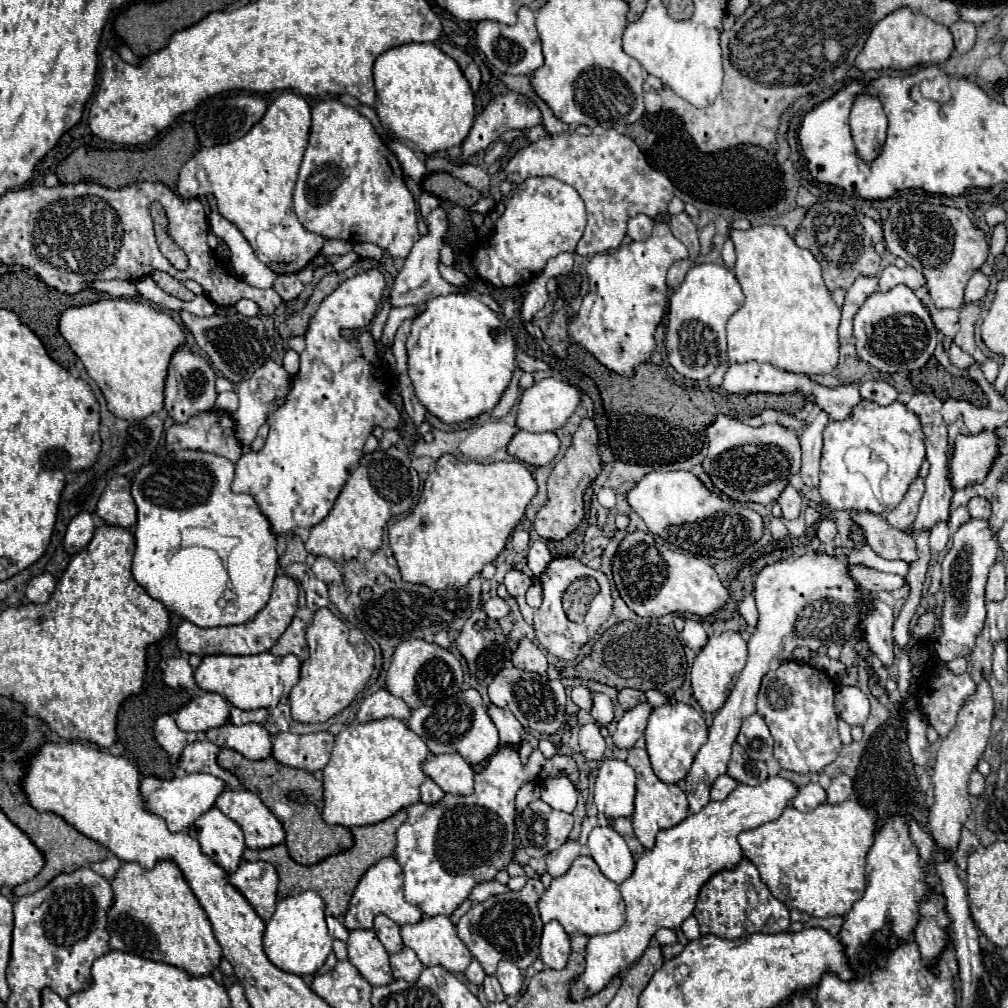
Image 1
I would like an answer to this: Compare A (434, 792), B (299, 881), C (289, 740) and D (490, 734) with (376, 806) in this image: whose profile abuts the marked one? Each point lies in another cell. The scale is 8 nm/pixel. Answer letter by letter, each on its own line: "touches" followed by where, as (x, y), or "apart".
A: touches (420, 787)
B: touches (379, 821)
C: touches (330, 753)
D: touches (419, 737)

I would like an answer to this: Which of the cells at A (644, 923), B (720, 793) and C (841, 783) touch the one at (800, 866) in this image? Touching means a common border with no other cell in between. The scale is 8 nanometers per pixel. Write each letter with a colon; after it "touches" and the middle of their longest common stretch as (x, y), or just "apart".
A: touches (756, 827)
B: apart
C: touches (841, 802)

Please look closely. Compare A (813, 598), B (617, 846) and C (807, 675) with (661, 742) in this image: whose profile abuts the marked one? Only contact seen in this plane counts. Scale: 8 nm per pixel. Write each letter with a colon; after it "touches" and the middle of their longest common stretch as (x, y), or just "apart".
A: touches (697, 752)
B: apart
C: apart

